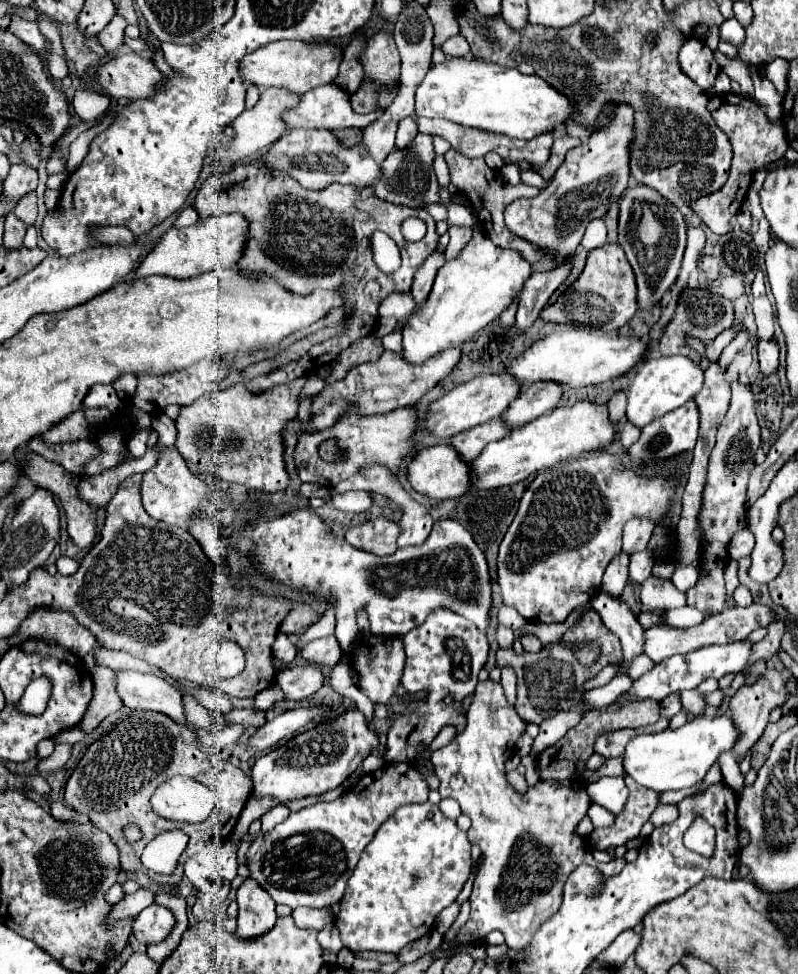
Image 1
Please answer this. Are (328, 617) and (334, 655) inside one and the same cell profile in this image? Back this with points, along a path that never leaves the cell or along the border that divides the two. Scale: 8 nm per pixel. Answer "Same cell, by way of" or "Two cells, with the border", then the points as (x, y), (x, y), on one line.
Two cells, with the border (300, 653), (302, 649), (311, 640), (321, 639), (323, 637), (329, 637), (329, 635), (335, 634)

